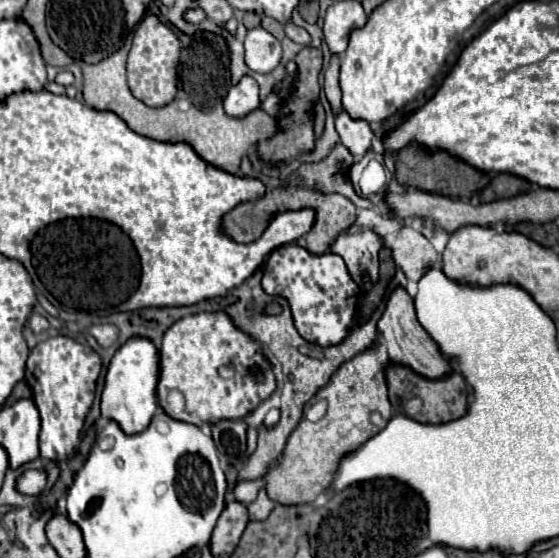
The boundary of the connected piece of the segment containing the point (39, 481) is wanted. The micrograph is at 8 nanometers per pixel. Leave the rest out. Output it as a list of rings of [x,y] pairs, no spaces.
[[[26,470],[18,480],[16,480],[16,490],[28,496],[38,496],[46,486],[46,474],[40,470]]]

